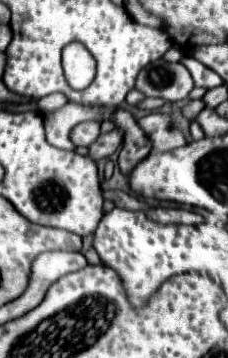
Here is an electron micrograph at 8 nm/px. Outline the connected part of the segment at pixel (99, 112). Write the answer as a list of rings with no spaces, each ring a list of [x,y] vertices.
[[[68,102],[64,107],[44,113],[44,129],[46,129],[46,141],[54,147],[74,151],[75,145],[70,141],[70,131],[82,121],[94,120],[104,121],[113,109],[106,107],[93,107],[89,112],[89,107]]]

